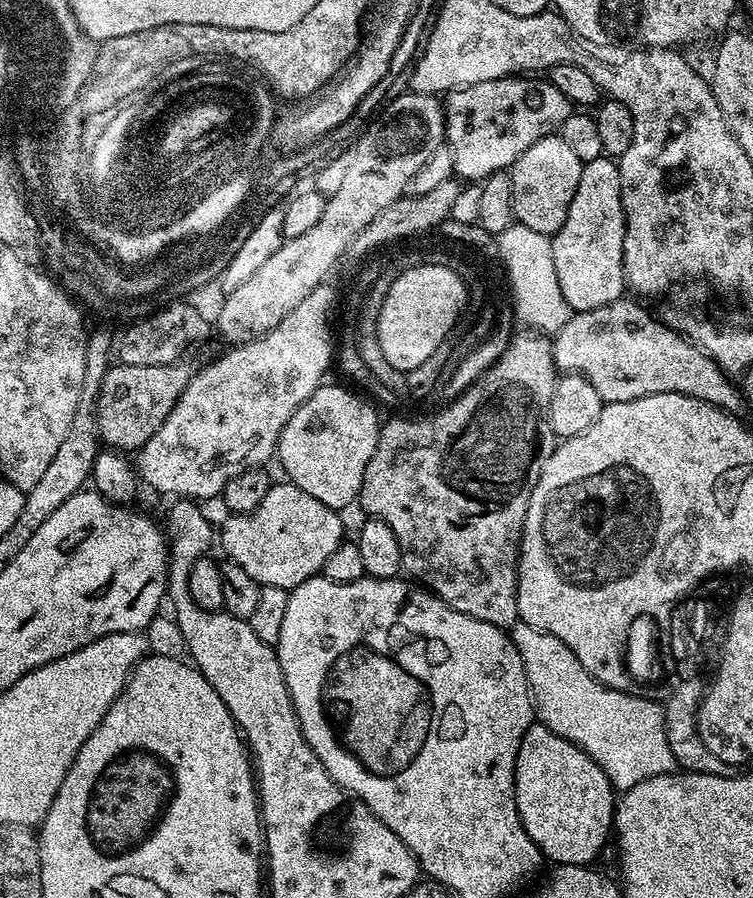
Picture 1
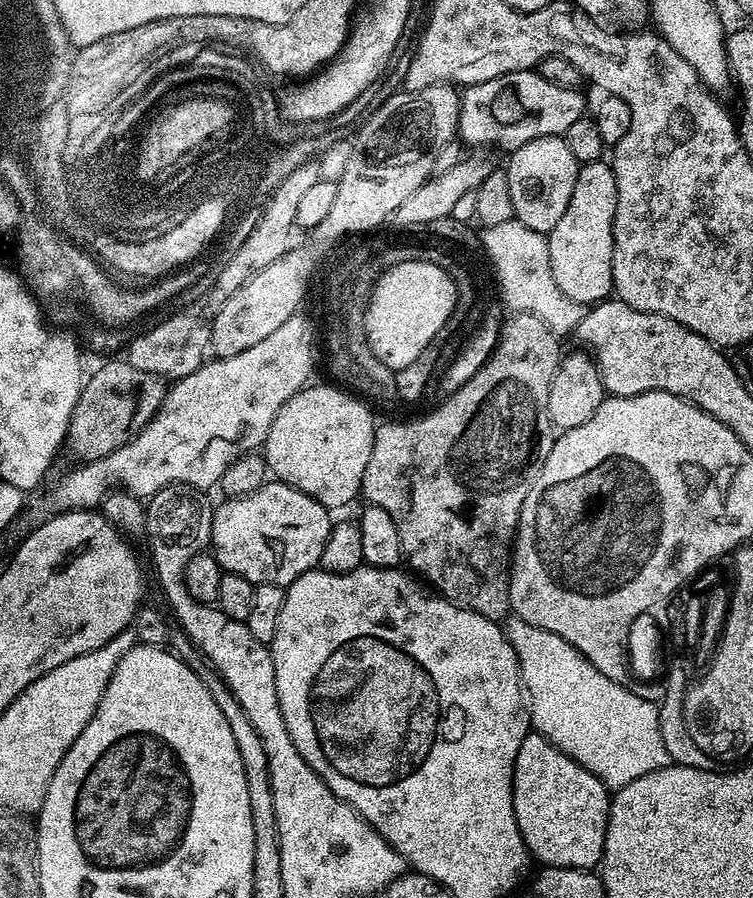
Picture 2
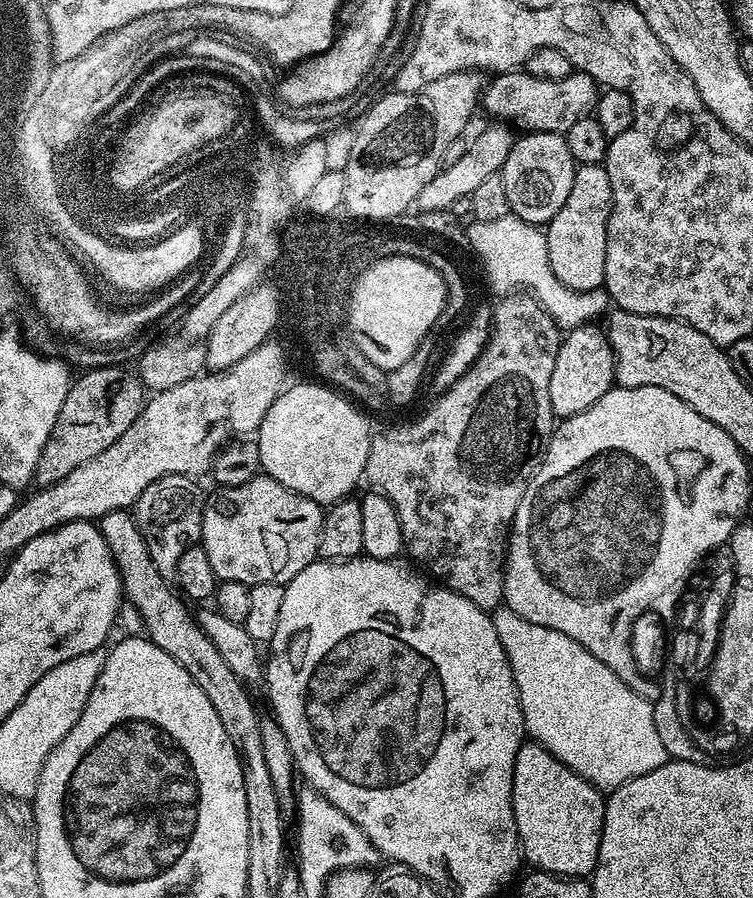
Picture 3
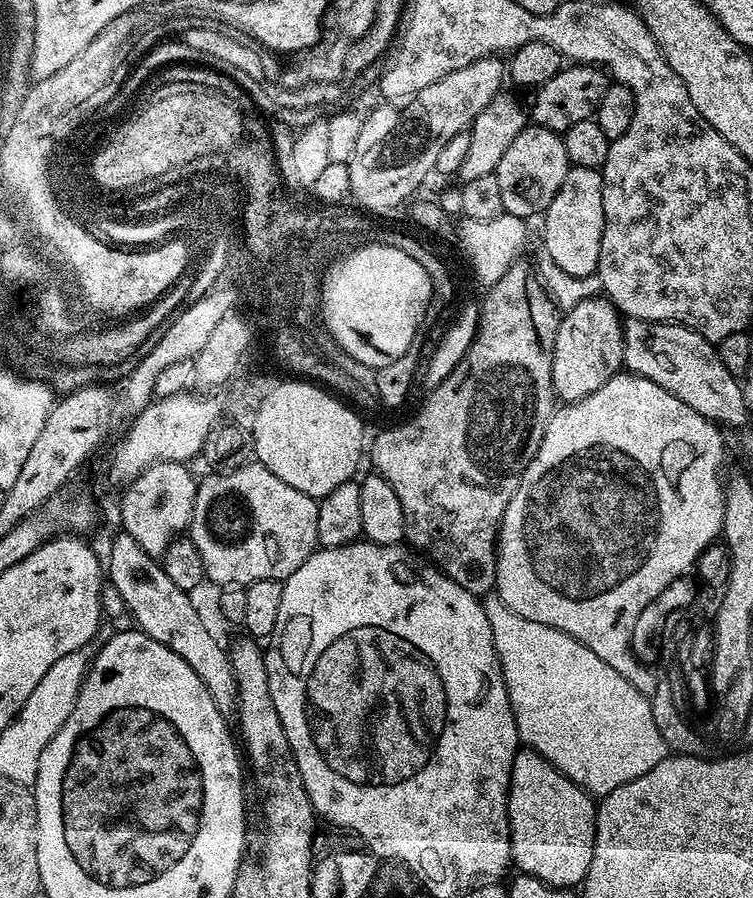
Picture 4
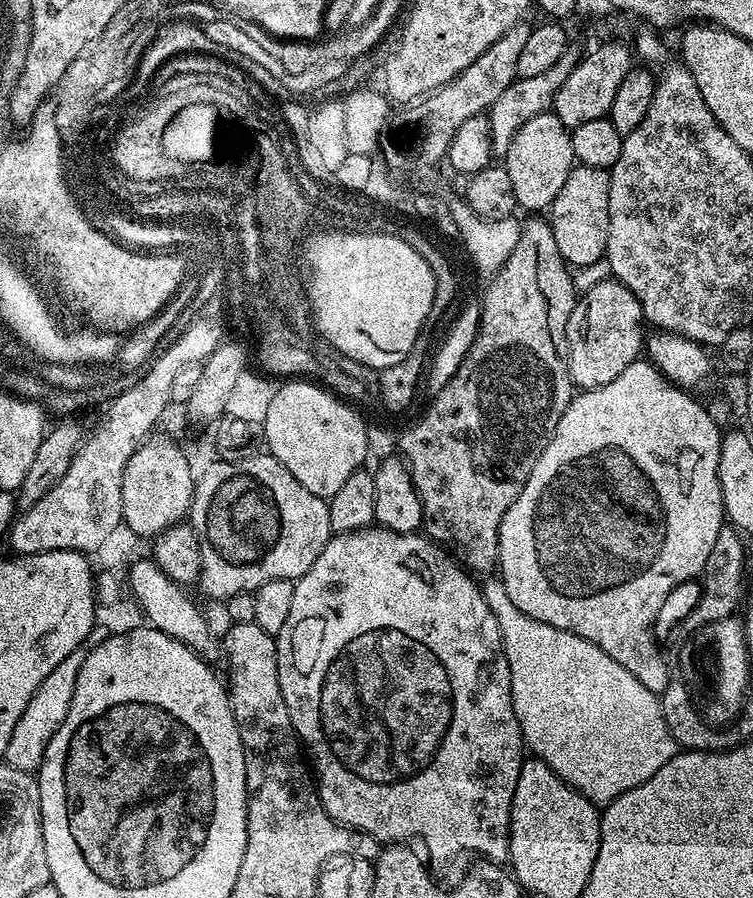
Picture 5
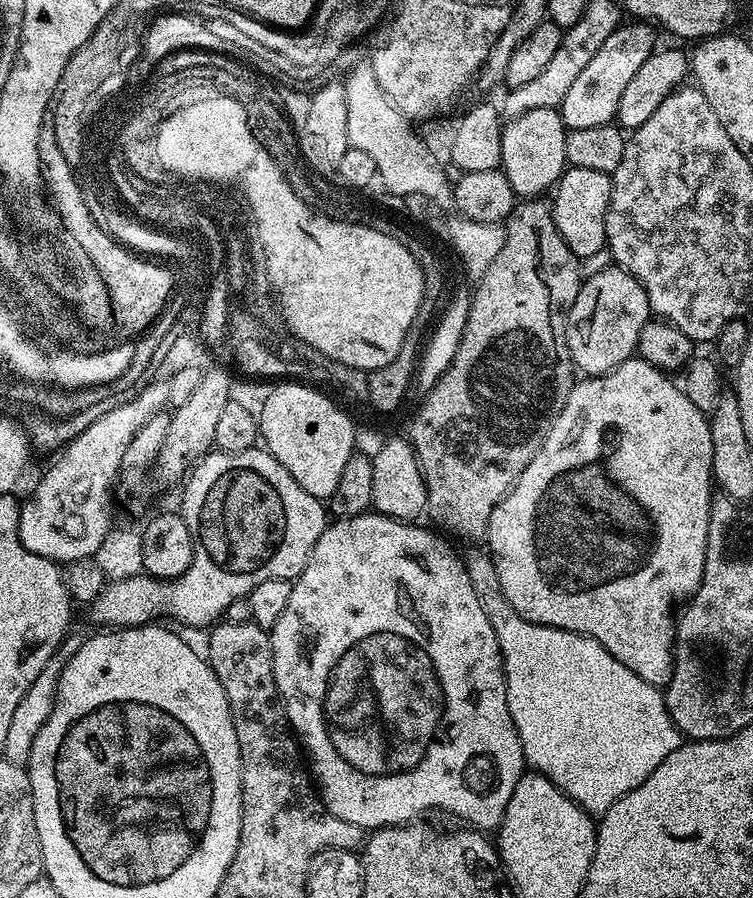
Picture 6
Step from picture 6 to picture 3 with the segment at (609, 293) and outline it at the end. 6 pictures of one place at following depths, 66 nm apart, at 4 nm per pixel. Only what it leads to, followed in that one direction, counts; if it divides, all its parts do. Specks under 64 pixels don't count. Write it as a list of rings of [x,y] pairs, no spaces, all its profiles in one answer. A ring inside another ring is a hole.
[[[589,322],[571,329],[561,339],[558,358],[554,358],[554,374],[550,374],[550,406],[556,418],[567,418],[582,414],[602,394],[614,386],[616,379],[616,359],[612,357],[612,347],[605,329]]]

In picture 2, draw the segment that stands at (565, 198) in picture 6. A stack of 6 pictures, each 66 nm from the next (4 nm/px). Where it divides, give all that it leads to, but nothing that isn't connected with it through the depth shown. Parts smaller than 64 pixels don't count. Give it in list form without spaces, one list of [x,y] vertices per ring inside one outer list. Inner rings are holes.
[[[598,159],[589,164],[581,164],[578,178],[574,182],[574,194],[570,194],[570,203],[567,204],[562,218],[558,218],[558,226],[547,233],[550,270],[554,274],[554,282],[558,282],[558,290],[562,290],[562,294],[566,294],[566,298],[570,298],[575,304],[591,306],[613,295],[614,210],[617,206],[618,182],[614,178],[611,163]]]

